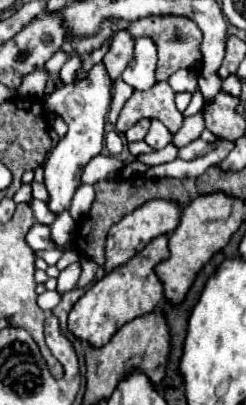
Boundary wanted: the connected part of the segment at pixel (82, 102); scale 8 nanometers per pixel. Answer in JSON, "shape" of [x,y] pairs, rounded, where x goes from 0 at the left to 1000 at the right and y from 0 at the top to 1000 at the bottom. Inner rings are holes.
{"shape":[[[419,153],[386,158],[346,193],[305,198],[297,207],[272,207],[240,222],[224,222],[207,232],[187,232],[175,244],[175,259],[199,277],[232,277],[264,301],[272,301],[272,331],[256,341],[240,341],[232,360],[199,375],[175,415],[183,415],[183,459],[207,479],[199,494],[199,514],[224,528],[248,528],[264,514],[289,509],[297,479],[321,459],[321,440],[329,440],[329,420],[337,410],[394,385],[419,370],[419,351],[427,351],[427,291],[443,277],[459,247],[459,198],[443,193]]]}

